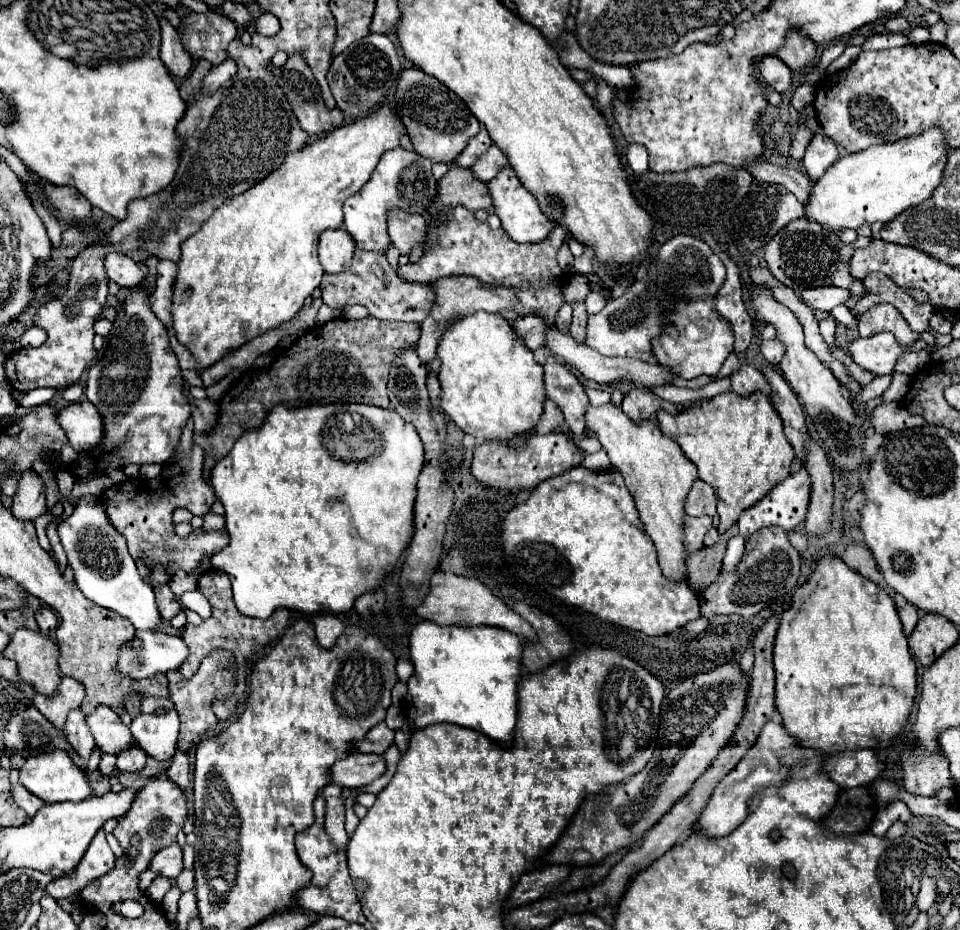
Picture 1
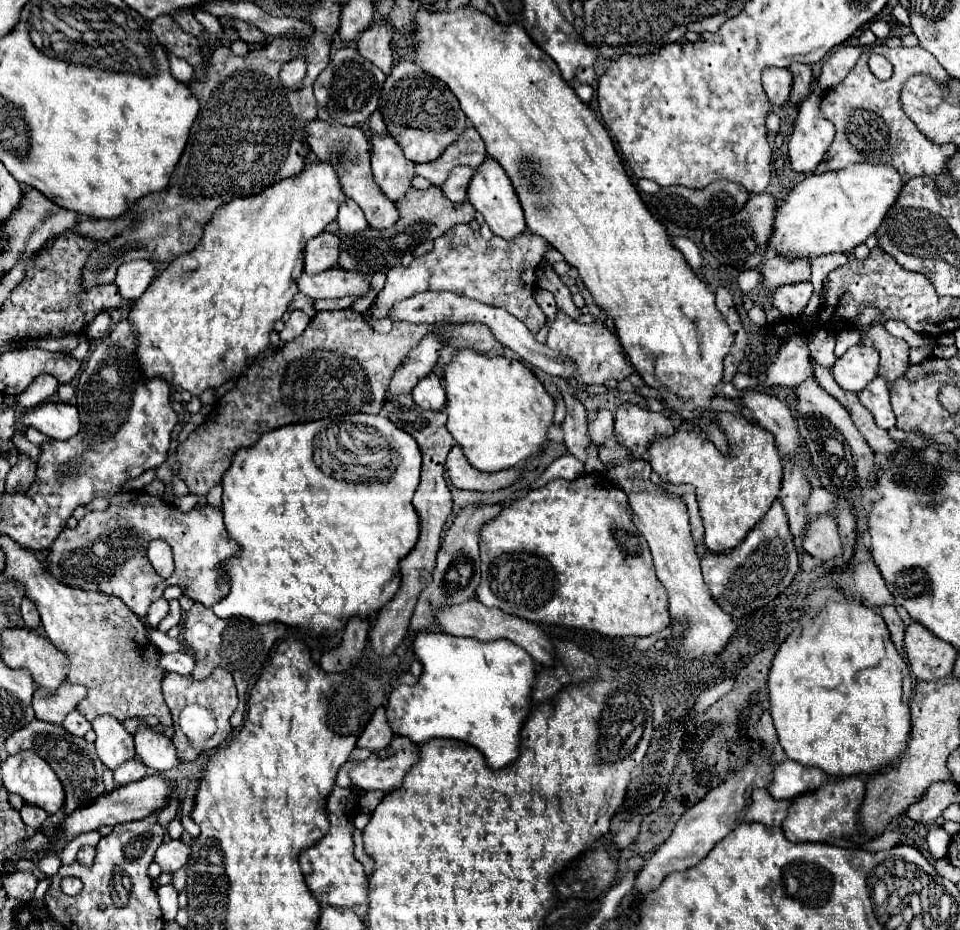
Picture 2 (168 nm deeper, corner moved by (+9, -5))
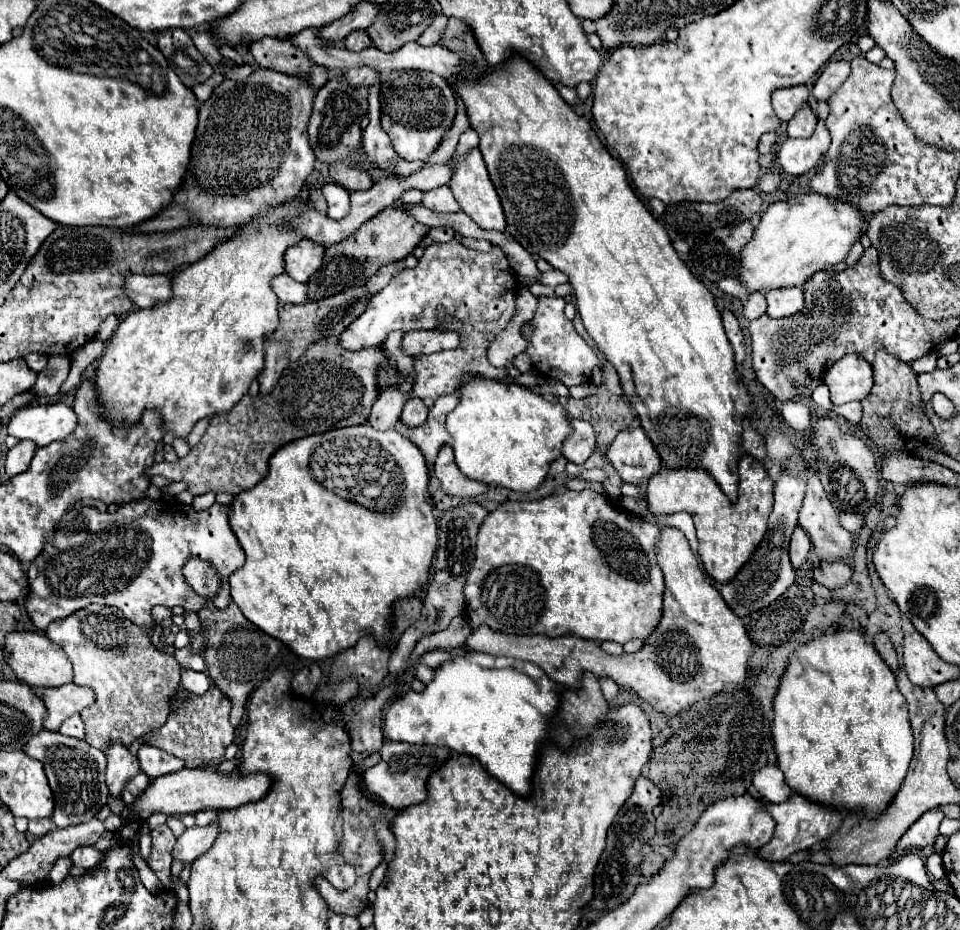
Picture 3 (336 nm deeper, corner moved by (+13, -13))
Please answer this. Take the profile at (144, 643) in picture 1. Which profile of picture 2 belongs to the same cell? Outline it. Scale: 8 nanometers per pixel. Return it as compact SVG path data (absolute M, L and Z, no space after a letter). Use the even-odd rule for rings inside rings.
M159 653L159 667L163 671L175 671L175 673L181 673L181 675L191 675L193 671L193 657L189 653Z

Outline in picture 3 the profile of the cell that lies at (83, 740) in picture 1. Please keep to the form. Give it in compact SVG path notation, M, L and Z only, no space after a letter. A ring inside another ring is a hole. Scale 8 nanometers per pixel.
M79 715L69 717L69 719L61 725L59 733L69 735L69 737L75 737L75 739L83 739L85 733L83 733L83 721L81 721L81 717L79 717Z

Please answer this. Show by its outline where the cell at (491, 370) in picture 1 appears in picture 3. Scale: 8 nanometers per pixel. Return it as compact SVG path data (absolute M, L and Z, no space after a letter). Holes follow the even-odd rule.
M471 377L465 385L461 385L459 393L461 403L447 415L447 431L451 433L455 463L461 473L485 485L501 485L513 491L537 489L547 477L551 463L563 455L563 441L571 435L571 423L565 409L559 403L551 403L529 391L527 387L483 377Z

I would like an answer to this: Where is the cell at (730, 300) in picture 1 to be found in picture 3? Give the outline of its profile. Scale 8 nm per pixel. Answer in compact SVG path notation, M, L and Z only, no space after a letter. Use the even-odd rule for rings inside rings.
M723 311L723 325L725 325L727 339L735 351L735 363L741 365L741 361L745 357L745 343L743 343L743 333L741 333L739 321L735 319L735 315L731 311Z

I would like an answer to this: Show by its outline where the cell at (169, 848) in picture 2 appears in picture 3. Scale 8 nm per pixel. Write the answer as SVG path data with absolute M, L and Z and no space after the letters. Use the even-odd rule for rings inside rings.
M213 823L207 827L189 827L183 835L177 837L173 857L183 863L193 863L201 853L207 853L213 847L217 835L219 829Z

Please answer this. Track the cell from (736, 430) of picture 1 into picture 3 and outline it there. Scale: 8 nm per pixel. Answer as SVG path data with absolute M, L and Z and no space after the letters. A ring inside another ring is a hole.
M743 455L739 461L739 501L735 505L703 469L663 467L649 479L645 497L649 511L655 515L671 515L679 511L691 513L699 541L699 557L707 575L713 581L731 581L731 577L735 577L735 573L739 573L739 569L751 559L759 541L763 541L767 519L773 509L773 481L757 459Z

